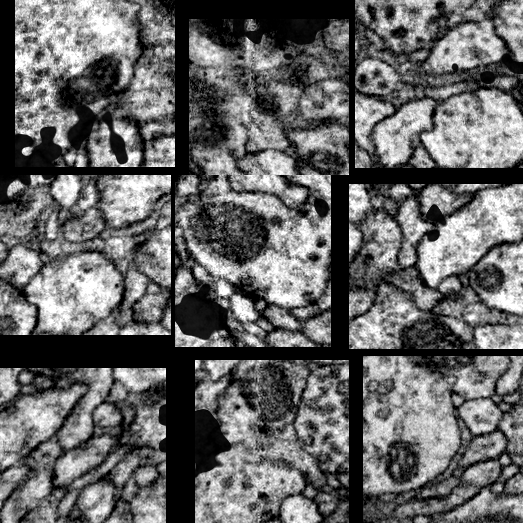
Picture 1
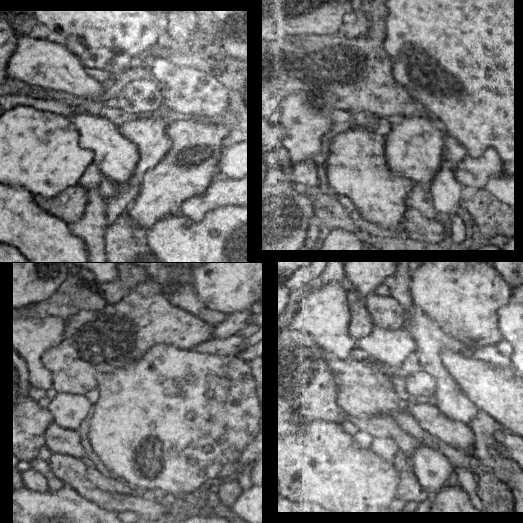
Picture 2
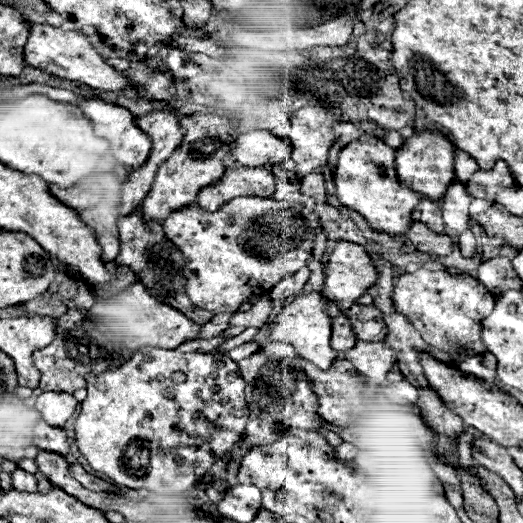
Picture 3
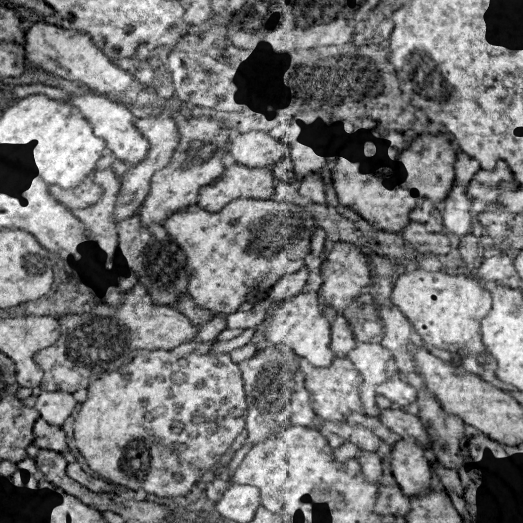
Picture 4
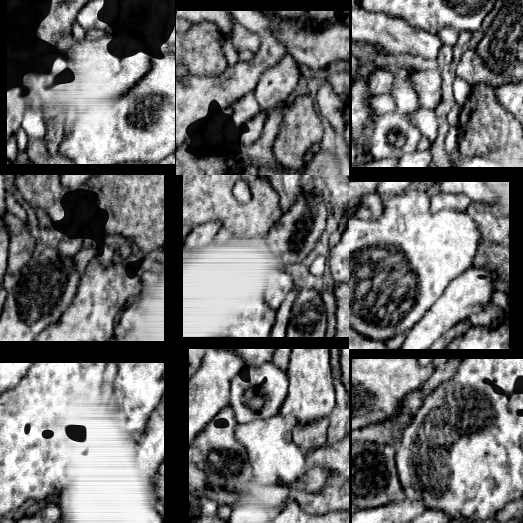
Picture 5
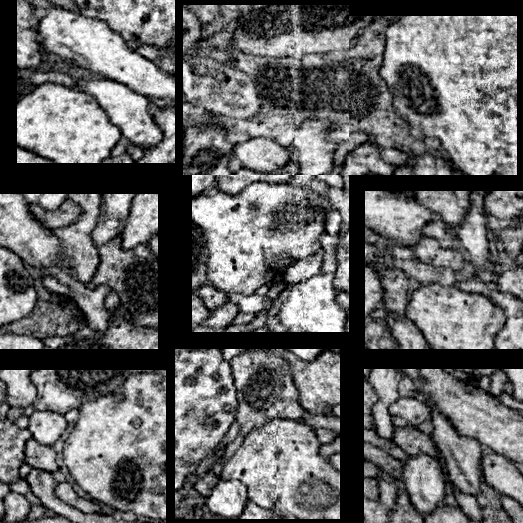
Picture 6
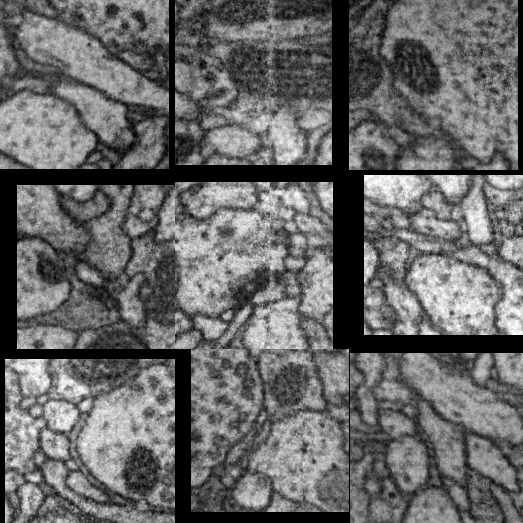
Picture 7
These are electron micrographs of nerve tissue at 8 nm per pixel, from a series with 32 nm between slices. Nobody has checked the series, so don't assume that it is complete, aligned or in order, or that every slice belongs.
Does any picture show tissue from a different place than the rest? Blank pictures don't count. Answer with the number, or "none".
5

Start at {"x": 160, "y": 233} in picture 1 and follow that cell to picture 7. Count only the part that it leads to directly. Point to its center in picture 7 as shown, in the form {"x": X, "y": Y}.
{"x": 324, "y": 281}

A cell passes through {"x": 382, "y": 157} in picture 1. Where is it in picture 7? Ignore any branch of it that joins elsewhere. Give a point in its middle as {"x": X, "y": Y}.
{"x": 108, "y": 119}

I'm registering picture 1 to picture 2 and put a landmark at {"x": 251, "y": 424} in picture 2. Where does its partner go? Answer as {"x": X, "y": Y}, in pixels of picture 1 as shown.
{"x": 305, "y": 433}

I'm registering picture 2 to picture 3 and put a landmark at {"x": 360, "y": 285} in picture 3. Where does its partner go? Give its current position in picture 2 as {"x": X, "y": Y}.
{"x": 376, "y": 274}

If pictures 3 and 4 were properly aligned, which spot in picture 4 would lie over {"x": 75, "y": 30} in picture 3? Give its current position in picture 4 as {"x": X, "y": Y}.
{"x": 75, "y": 30}

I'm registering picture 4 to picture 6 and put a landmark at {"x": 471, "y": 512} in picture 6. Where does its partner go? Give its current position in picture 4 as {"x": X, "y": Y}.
{"x": 456, "y": 492}

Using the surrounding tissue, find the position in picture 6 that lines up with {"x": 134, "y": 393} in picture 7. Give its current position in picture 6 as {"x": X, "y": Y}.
{"x": 120, "y": 404}

